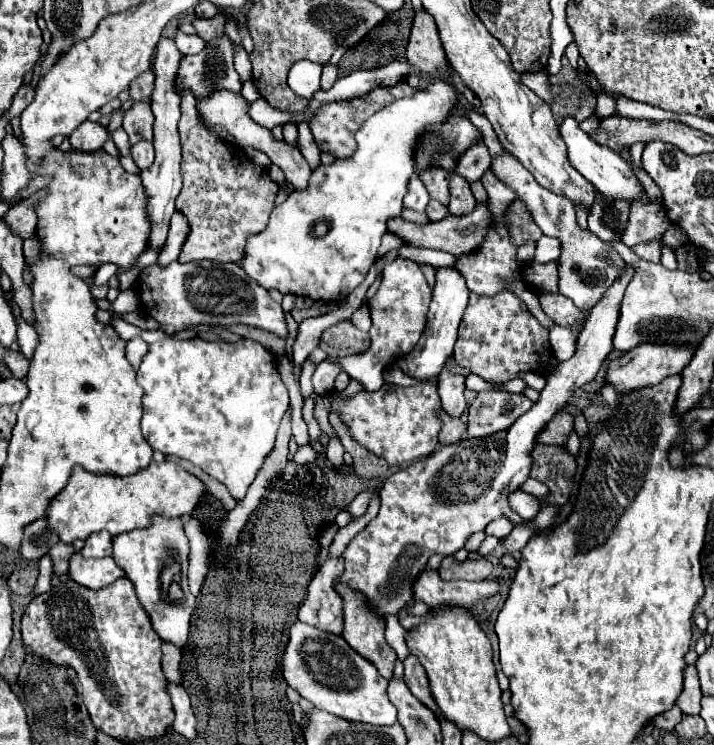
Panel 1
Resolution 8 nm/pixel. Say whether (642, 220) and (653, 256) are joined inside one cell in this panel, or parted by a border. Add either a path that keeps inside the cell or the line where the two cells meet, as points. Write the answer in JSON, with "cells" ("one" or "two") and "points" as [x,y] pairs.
{"cells":"two","points":[[632,248],[632,246],[636,246],[636,244],[640,244],[640,242],[651,242],[655,241],[655,239],[662,239]]}

